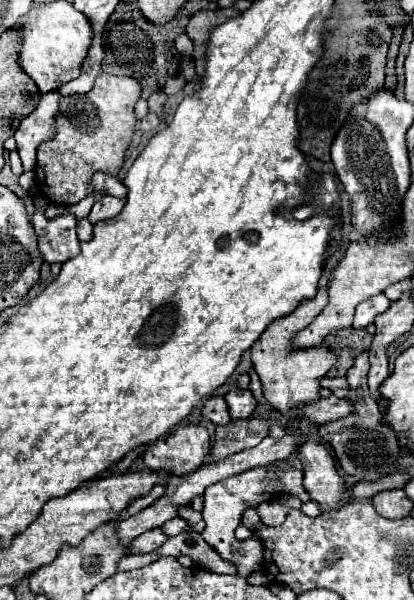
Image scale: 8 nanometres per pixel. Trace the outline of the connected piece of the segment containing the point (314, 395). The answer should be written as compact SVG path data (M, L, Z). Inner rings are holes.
M321 284L315 298L311 300L303 300L289 316L273 322L269 326L269 330L265 330L265 334L259 338L259 342L255 342L251 346L251 360L253 360L253 368L261 378L263 384L263 396L265 400L279 412L287 414L291 412L295 406L309 402L309 400L317 400L319 398L319 378L323 374L327 374L329 368L335 366L337 356L335 352L327 346L311 346L311 348L295 348L293 346L293 336L297 332L301 332L303 328L307 328L311 324L311 320L315 316L319 316L319 312L327 306L327 284Z

